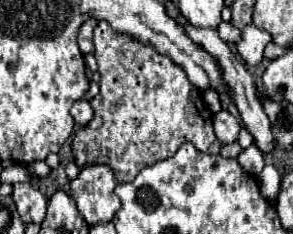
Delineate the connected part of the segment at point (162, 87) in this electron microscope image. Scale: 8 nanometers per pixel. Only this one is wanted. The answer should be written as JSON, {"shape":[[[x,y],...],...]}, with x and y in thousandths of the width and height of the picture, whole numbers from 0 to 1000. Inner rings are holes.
{"shape":[[[345,85],[324,120],[317,188],[345,316],[345,393],[311,427],[311,453],[324,470],[317,513],[283,538],[249,590],[249,667],[263,709],[365,701],[386,718],[399,778],[454,778],[495,709],[590,667],[625,607],[659,607],[666,632],[700,658],[747,650],[754,607],[727,564],[727,487],[693,436],[686,393],[659,376],[618,282],[590,274],[577,239],[549,239],[515,188],[481,188],[481,171],[454,171],[454,154],[386,137],[386,120],[372,120],[372,94],[358,85]]]}

